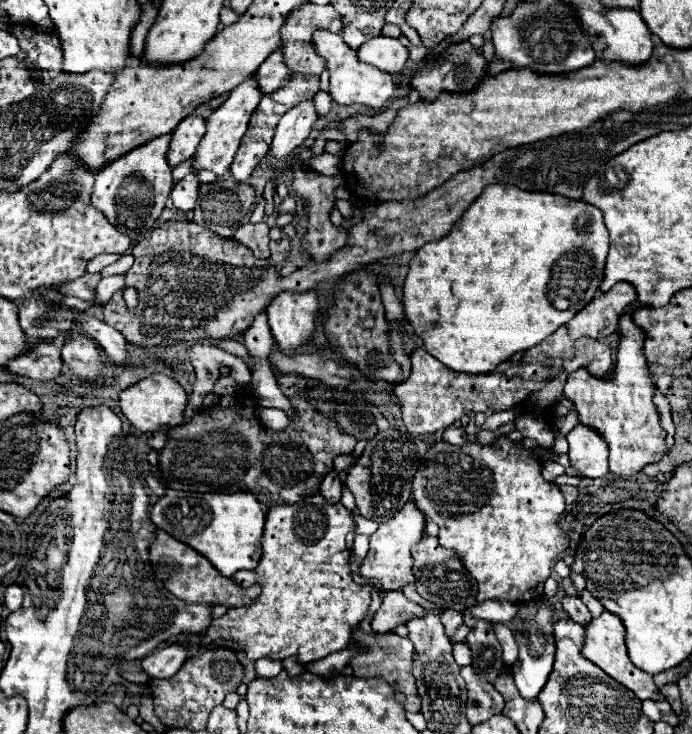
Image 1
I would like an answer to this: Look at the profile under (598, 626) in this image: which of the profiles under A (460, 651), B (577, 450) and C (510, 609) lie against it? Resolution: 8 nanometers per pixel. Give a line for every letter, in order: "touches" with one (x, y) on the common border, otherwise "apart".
A: apart
B: apart
C: apart

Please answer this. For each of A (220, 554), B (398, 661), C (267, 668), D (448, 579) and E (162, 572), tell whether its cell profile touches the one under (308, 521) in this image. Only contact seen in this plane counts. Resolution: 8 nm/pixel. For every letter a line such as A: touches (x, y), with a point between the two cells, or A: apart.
A: touches (261, 549)
B: touches (351, 634)
C: touches (269, 658)
D: apart
E: touches (246, 587)

